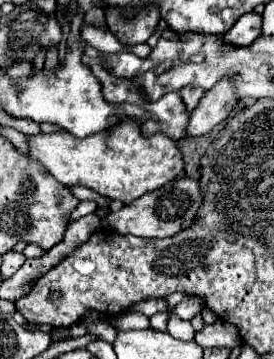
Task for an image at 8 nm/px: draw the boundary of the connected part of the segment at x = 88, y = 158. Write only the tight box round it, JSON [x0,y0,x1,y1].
[29,120,183,204]

